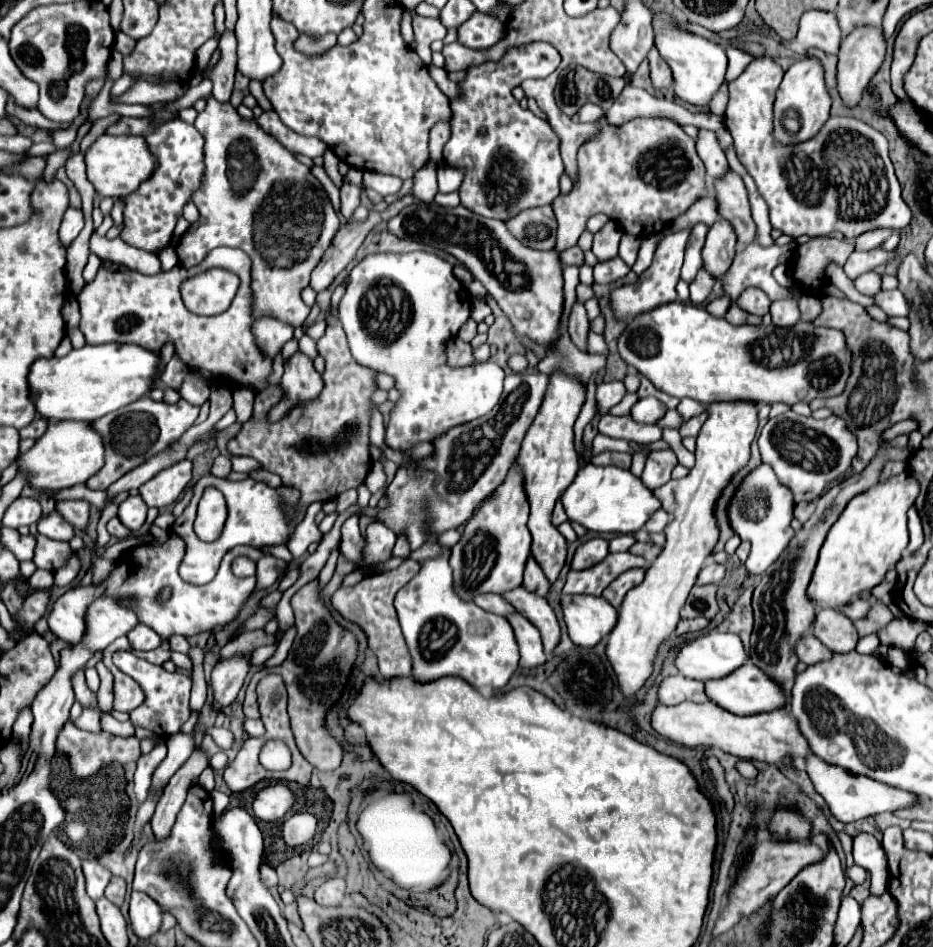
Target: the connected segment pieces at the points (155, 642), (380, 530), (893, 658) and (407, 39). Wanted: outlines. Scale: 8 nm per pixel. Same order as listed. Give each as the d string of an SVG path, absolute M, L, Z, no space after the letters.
M138 624L134 630L130 630L130 634L126 638L134 650L154 650L162 644L162 638L158 638L158 634L154 630L150 630L148 626L142 626L142 624Z
M372 522L366 528L366 538L364 538L364 548L362 548L362 560L356 562L358 568L364 566L374 566L380 562L386 562L392 554L394 542L396 542L396 534L386 528L382 522Z
M888 646L888 662L898 666L898 668L906 668L908 666L908 658L902 650L898 650L896 646Z
M403 7L403 18L402 18L400 30L405 44L407 46L410 46L414 40L412 17L410 15L410 11L404 7Z

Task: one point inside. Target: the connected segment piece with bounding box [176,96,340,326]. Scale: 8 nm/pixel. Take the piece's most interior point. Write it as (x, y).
(256, 196)

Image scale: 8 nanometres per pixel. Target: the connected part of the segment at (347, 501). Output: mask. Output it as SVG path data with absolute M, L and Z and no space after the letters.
M346 490L336 500L338 500L338 512L344 512L348 506L352 506L358 500L358 494L356 490Z

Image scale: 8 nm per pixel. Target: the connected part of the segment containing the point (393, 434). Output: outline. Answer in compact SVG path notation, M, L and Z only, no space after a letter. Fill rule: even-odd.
M408 252L408 254L370 254L366 256L352 272L350 272L350 284L346 286L346 292L340 300L340 306L338 306L338 320L348 336L348 348L354 356L354 360L360 364L360 366L366 366L370 370L376 370L376 372L384 372L384 374L390 374L394 378L394 388L400 392L400 400L394 404L392 412L390 412L390 422L386 424L386 436L384 436L384 444L390 446L392 450L400 450L400 452L408 452L412 446L420 444L420 442L434 442L440 434L446 434L450 428L454 426L460 426L462 422L472 422L476 418L482 418L486 416L500 400L500 394L502 394L502 380L504 380L504 370L496 364L496 362L486 362L486 364L470 364L470 366L464 366L464 368L452 368L448 366L446 362L446 342L450 338L456 336L456 332L460 330L460 326L470 318L470 308L472 308L472 300L468 298L468 290L462 286L460 280L456 280L456 276L452 274L452 266L442 260L440 256L432 254L432 252ZM380 288L394 288L396 292L402 294L402 302L400 302L400 312L364 312L364 302L366 298L370 296L370 292L374 290L380 290Z

